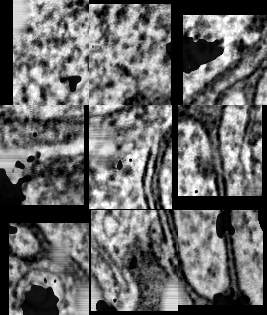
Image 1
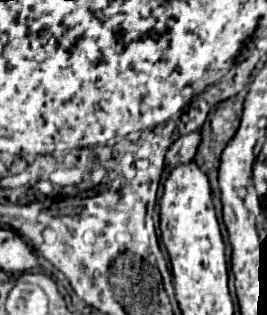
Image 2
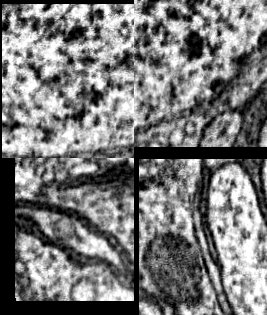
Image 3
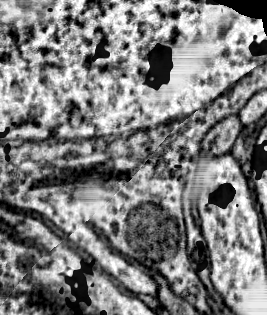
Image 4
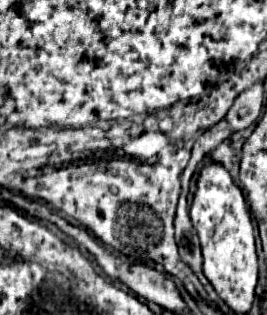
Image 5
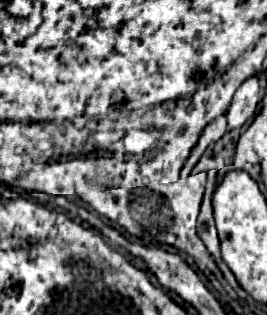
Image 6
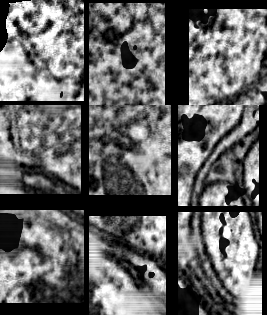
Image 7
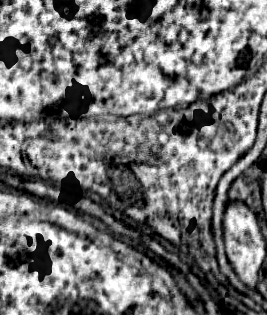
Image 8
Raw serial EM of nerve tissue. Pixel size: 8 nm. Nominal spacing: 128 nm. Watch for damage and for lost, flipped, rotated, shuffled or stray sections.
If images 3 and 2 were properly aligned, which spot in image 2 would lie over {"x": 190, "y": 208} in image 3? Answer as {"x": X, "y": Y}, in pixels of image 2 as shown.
{"x": 150, "y": 213}

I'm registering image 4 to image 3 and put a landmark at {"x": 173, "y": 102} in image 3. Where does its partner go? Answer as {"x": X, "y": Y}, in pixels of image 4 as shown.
{"x": 153, "y": 111}

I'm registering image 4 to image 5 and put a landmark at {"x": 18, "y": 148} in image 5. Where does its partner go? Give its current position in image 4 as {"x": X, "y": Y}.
{"x": 16, "y": 159}

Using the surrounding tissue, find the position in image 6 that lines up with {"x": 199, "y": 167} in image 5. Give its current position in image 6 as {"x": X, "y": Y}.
{"x": 187, "y": 163}

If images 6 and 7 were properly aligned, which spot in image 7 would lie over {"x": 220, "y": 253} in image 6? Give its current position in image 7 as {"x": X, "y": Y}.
{"x": 198, "y": 261}

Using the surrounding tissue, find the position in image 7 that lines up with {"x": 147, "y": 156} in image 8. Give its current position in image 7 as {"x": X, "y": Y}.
{"x": 139, "y": 140}

